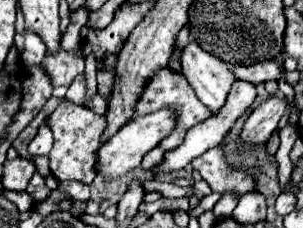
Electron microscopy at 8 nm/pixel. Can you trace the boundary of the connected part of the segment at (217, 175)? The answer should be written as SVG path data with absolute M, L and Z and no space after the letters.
M218 146L204 152L196 160L192 160L192 166L194 166L194 170L200 172L200 176L210 184L210 188L214 192L220 192L220 194L222 192L246 194L246 192L256 188L254 180L246 172L234 172L226 166L224 154Z

